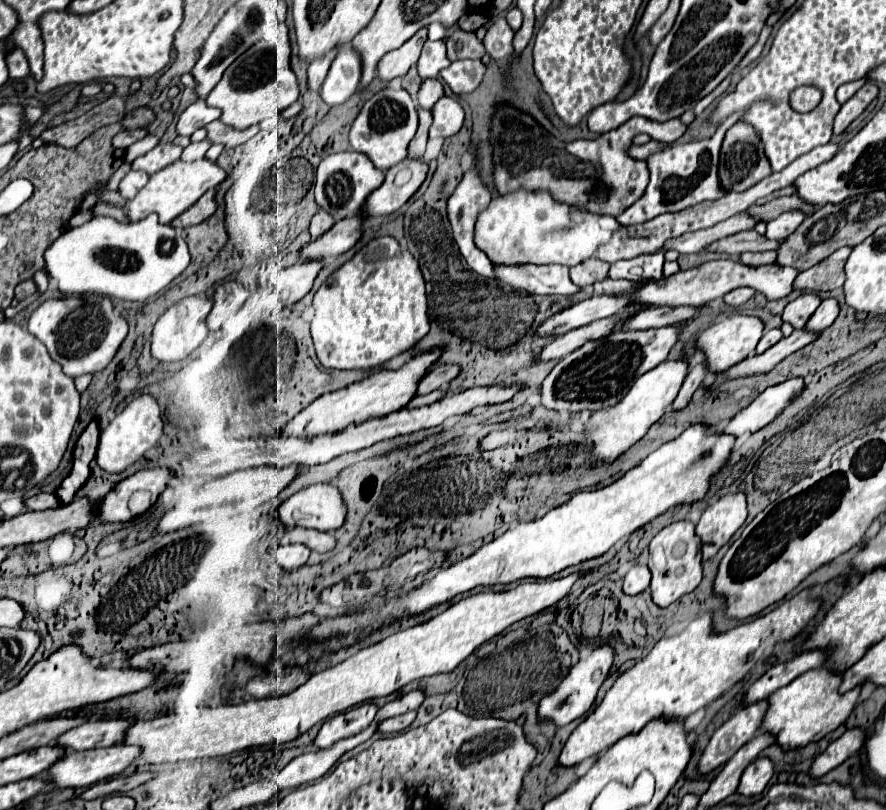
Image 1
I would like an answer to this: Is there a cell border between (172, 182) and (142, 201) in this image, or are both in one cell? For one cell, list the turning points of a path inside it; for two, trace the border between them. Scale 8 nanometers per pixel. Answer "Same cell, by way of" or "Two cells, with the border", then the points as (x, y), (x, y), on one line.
Same cell, by way of (164, 189)

